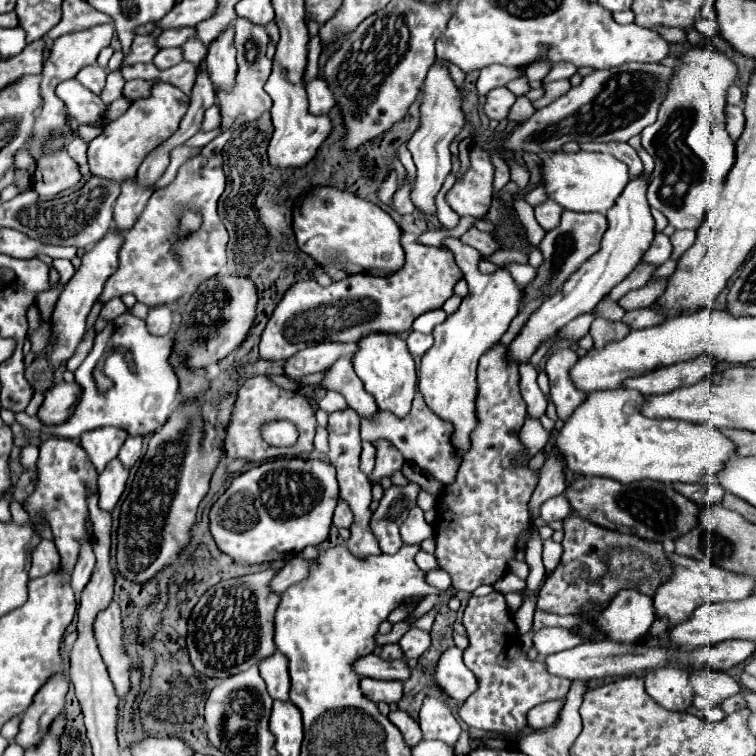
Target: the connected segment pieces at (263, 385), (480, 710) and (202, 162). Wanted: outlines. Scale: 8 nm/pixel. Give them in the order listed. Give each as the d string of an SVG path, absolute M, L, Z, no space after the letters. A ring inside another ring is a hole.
M254 376L250 380L246 380L244 386L238 390L238 396L236 396L236 402L232 408L232 416L230 416L230 424L228 424L228 436L224 440L226 442L226 454L228 454L228 460L246 458L252 464L260 464L260 462L266 462L270 458L308 454L314 450L314 446L312 446L314 428L316 428L316 418L314 418L314 410L312 410L308 398L276 386L266 376ZM272 420L288 420L298 428L298 440L294 446L290 446L290 448L260 446L262 444L260 430L266 422L272 422ZM252 424L258 424L258 428L254 430Z
M492 592L488 596L472 596L464 608L462 618L470 646L464 650L464 664L476 674L480 686L468 696L468 700L460 706L460 718L480 730L490 730L502 736L510 736L520 732L526 726L526 714L530 708L546 702L546 686L568 686L570 680L548 676L544 672L544 662L530 660L520 650L520 636L512 616L508 614L506 600L500 592Z
M230 130L222 132L208 146L204 146L198 156L180 166L178 176L170 186L160 188L150 196L134 228L126 232L126 246L120 248L120 268L108 278L104 286L104 302L124 294L134 294L138 302L146 304L148 308L176 302L184 294L192 294L200 282L216 276L224 268L228 230L218 218L216 206L226 186L226 176L222 170L222 148L230 136ZM180 204L196 204L204 216L204 224L196 236L188 236L184 244L176 244L176 248L170 248L166 254L164 240L168 238L168 232L172 232L172 224L176 224L176 208L180 208Z

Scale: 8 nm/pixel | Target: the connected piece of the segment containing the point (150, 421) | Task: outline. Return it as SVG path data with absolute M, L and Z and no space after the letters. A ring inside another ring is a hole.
M126 310L122 316L110 320L102 328L102 332L96 334L92 350L88 352L86 360L74 372L76 384L82 386L82 396L80 396L80 402L74 410L74 414L60 426L44 426L44 424L40 424L38 418L28 416L26 412L18 412L16 422L28 430L36 430L46 436L62 436L62 438L70 438L70 440L78 440L82 432L102 428L102 426L116 426L116 428L124 428L128 434L140 432L142 436L146 436L146 434L162 428L166 424L166 420L170 418L174 404L178 404L178 380L170 366L170 352L172 352L170 334L166 334L166 336L150 334L146 330L146 322L132 316L130 310ZM112 346L124 346L132 352L136 372L128 370L128 364L124 362L122 354L112 354L104 364L104 372L110 380L114 380L114 386L108 392L98 394L94 378L92 378L92 370L94 370L96 362L102 358L104 350L112 348Z

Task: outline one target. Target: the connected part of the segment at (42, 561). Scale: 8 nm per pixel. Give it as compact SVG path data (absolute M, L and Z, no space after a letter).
M42 538L38 542L38 546L32 548L32 554L30 554L32 562L30 562L30 578L38 578L38 576L46 576L48 572L54 572L58 570L60 566L60 556L58 556L58 550L54 546L52 540L46 540Z

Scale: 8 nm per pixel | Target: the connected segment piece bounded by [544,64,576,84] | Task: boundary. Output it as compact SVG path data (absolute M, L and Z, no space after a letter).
M558 64L558 66L556 66L544 80L546 80L546 84L548 84L548 82L552 82L552 80L570 78L574 72L576 72L576 66L572 66L572 64Z

